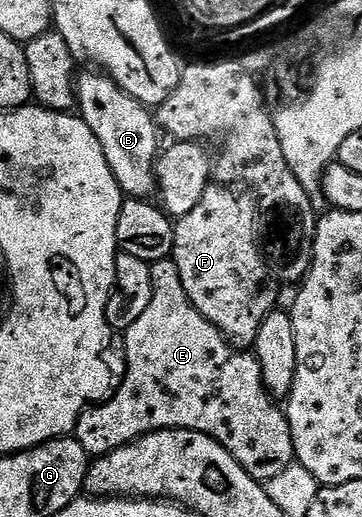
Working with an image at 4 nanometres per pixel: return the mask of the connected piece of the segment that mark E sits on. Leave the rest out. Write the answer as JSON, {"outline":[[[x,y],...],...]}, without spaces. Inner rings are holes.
{"outline":[[[171,259],[151,262],[152,294],[146,311],[130,328],[123,330],[122,348],[124,351],[124,382],[108,398],[106,403],[84,410],[76,424],[75,439],[93,458],[102,457],[118,447],[128,445],[139,437],[159,429],[189,429],[202,435],[210,435],[255,481],[266,483],[286,471],[294,464],[296,452],[294,439],[290,435],[287,412],[280,409],[271,393],[264,386],[260,364],[255,352],[237,349],[198,312],[190,303],[178,279],[178,267]]]}

